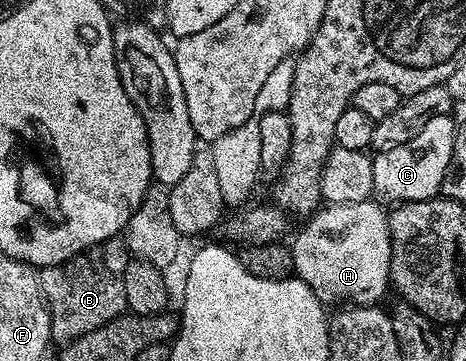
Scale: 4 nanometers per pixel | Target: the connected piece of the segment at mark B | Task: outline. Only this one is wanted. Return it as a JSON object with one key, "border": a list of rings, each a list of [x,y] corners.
{"border":[[[117,236],[88,249],[86,253],[78,253],[62,261],[60,265],[48,265],[42,270],[43,298],[47,301],[51,320],[52,342],[75,341],[124,313],[127,300],[123,273],[127,269],[128,260],[126,240]]]}

